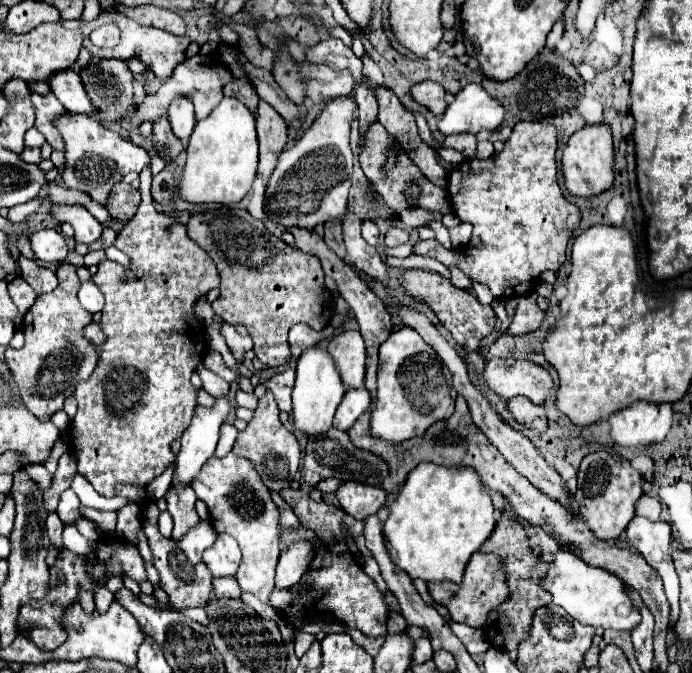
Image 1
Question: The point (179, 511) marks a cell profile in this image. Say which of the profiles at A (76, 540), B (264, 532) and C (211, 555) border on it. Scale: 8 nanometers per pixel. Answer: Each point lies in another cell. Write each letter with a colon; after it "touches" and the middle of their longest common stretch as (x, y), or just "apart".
A: apart
B: touches (193, 490)
C: apart

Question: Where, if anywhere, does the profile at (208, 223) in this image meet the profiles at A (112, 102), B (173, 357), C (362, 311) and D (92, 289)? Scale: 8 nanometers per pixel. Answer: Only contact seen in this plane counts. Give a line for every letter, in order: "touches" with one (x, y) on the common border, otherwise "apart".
A: apart
B: touches (206, 253)
C: touches (314, 255)
D: apart

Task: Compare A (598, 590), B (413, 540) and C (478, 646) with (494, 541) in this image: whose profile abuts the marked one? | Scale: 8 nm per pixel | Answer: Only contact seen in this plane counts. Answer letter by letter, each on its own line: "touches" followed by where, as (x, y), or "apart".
A: touches (542, 586)
B: touches (490, 532)
C: touches (486, 637)

